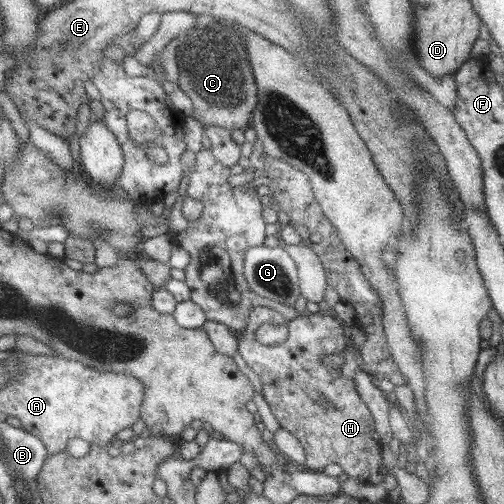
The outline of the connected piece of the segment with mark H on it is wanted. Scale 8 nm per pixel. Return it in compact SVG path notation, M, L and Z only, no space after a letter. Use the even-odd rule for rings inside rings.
M256 306L250 308L246 325L244 326L244 329L241 331L241 336L238 339L237 351L240 354L240 357L246 363L246 365L252 370L253 378L255 380L258 380L258 382L260 383L262 387L260 394L268 404L270 412L277 420L279 428L287 430L287 432L293 434L293 436L295 436L295 439L299 442L299 445L303 448L303 451L305 452L304 464L307 467L307 469L309 469L309 471L323 473L323 469L325 468L325 466L334 463L335 465L339 465L339 467L341 467L341 470L343 470L343 476L346 477L347 475L349 479L352 479L357 483L369 483L371 485L377 485L383 481L383 478L385 478L386 470L383 468L383 464L381 464L381 443L376 434L376 431L374 430L374 420L372 419L370 410L366 407L366 404L360 399L358 392L355 390L354 382L351 379L343 376L340 368L338 369L332 367L331 365L328 365L325 361L322 361L320 359L322 358L322 356L332 356L332 354L340 354L340 352L342 352L348 345L350 345L347 334L348 330L344 327L342 321L339 320L331 312L299 314L294 319L287 321L284 319L284 316L279 311L273 310L272 307L267 308L262 306ZM267 321L272 322L273 324L285 323L286 327L288 328L288 336L286 337L285 342L275 346L265 346L263 344L259 344L255 340L254 330L257 328L257 326Z

